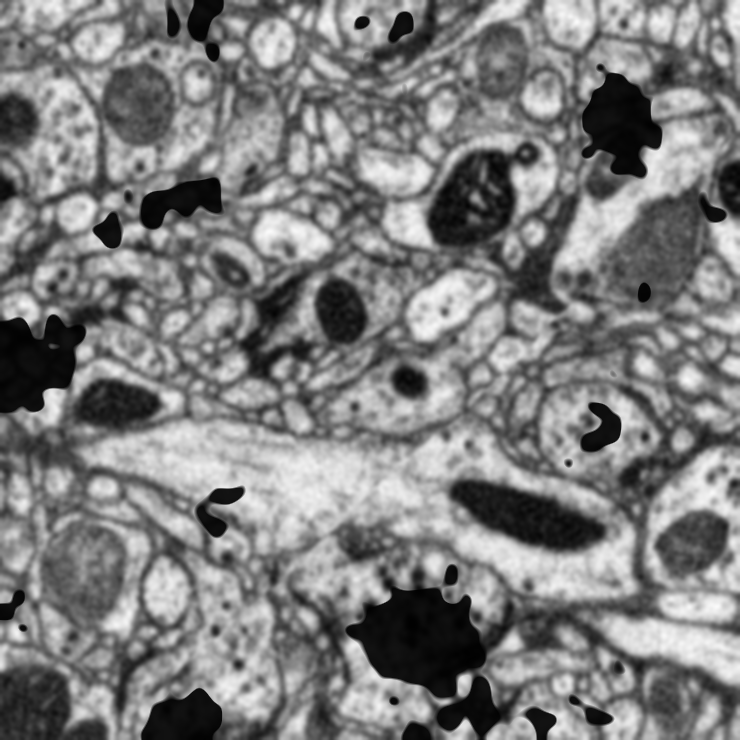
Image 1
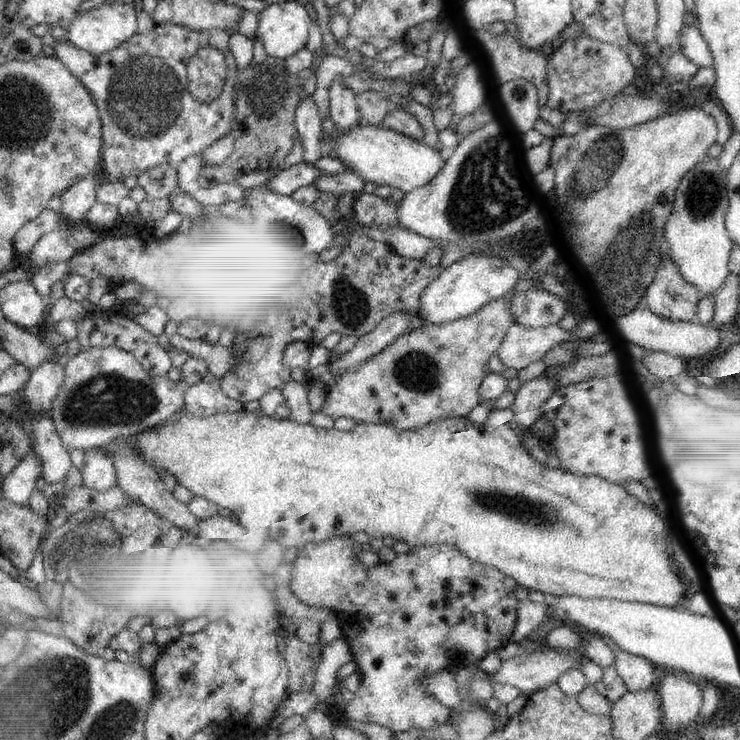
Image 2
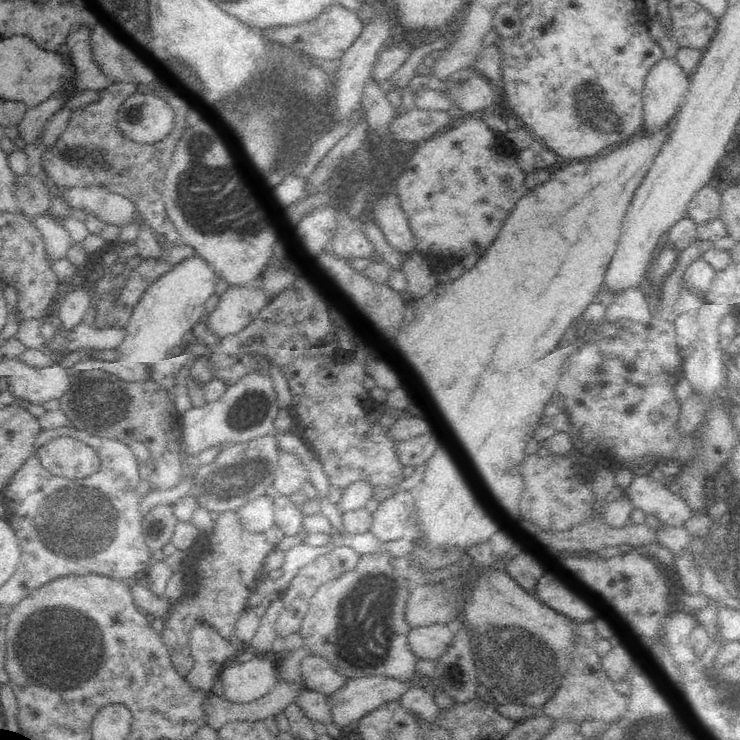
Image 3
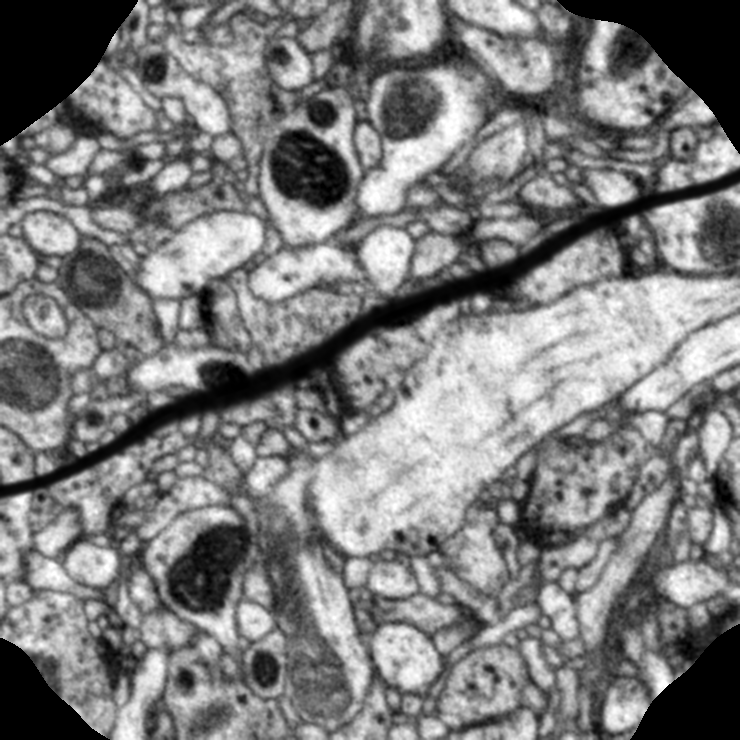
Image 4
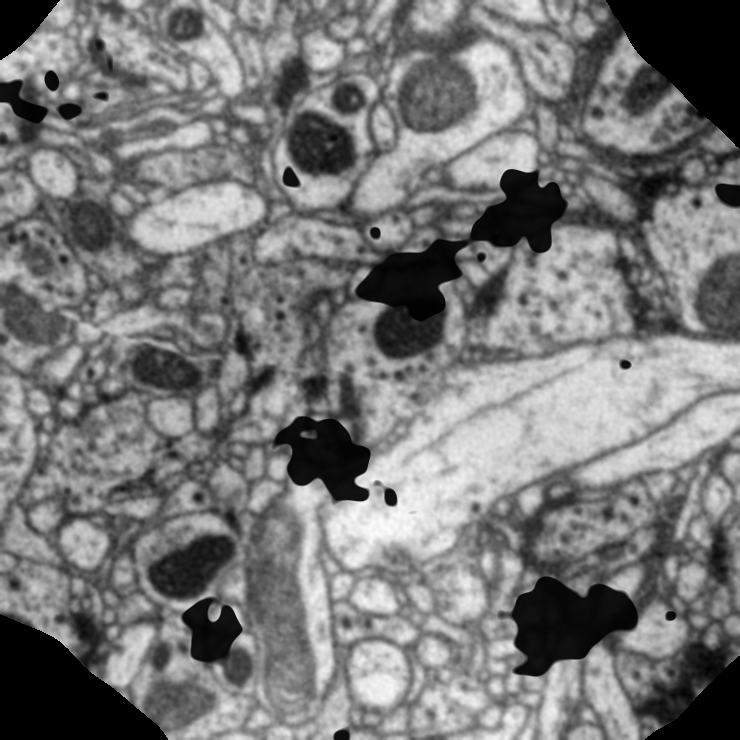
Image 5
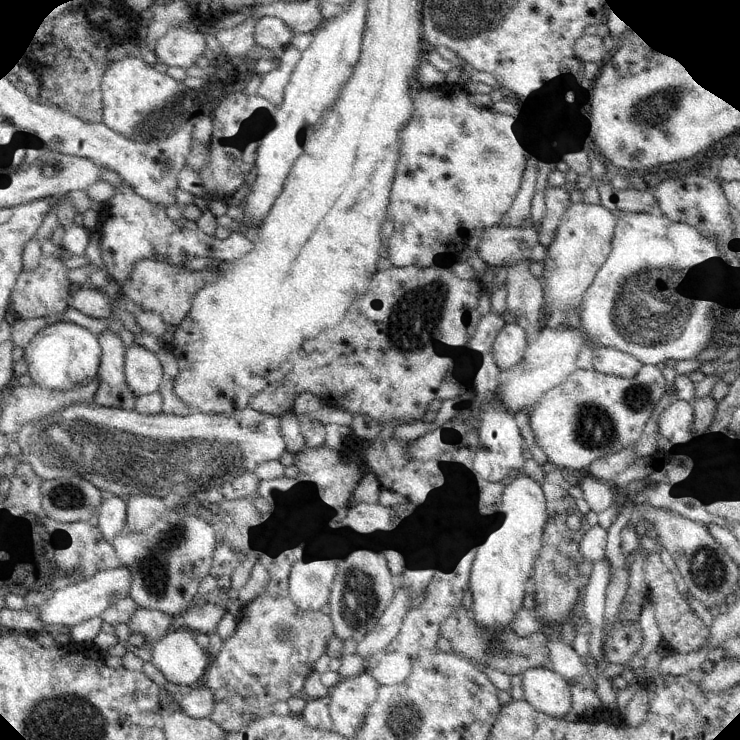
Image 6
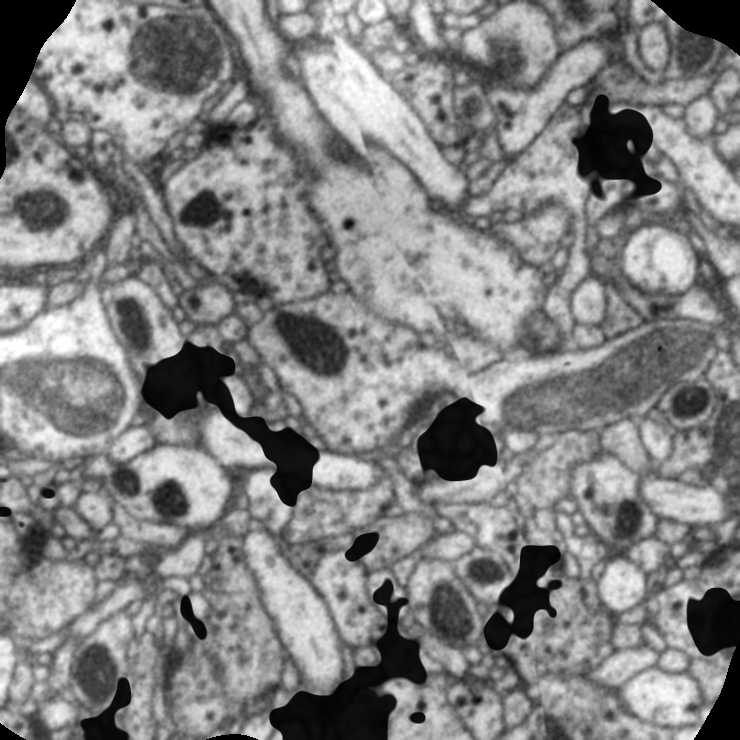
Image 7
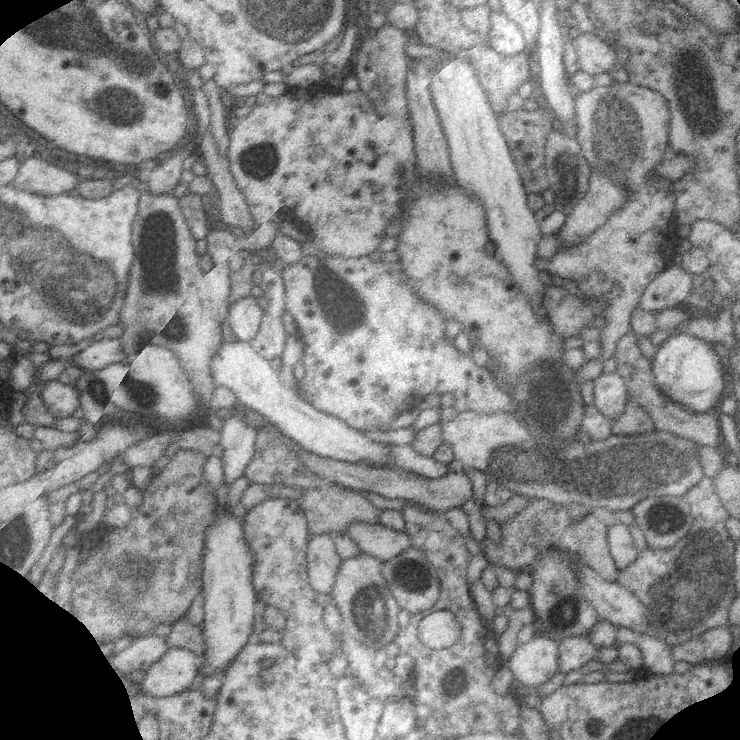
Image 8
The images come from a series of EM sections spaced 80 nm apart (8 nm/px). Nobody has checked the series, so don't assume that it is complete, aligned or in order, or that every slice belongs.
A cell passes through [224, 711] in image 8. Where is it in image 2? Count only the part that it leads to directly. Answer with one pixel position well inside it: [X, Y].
[151, 120]

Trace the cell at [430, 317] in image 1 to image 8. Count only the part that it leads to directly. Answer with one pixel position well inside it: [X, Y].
[245, 315]

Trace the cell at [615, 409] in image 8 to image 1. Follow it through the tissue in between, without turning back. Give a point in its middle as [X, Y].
[228, 546]

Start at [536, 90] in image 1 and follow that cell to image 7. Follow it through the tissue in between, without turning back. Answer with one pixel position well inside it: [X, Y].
[95, 508]

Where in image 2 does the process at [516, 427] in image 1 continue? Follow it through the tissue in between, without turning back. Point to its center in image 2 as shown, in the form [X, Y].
[531, 394]

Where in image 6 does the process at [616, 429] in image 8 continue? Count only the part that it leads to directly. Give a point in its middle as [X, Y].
[115, 390]

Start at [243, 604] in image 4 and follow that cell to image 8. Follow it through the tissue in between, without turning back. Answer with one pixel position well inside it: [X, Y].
[621, 546]

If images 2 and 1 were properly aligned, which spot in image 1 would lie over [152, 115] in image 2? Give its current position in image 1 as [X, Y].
[146, 124]

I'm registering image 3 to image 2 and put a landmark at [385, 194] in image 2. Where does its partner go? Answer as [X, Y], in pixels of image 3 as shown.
[210, 307]

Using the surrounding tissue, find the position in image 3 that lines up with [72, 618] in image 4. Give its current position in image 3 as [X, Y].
[257, 737]

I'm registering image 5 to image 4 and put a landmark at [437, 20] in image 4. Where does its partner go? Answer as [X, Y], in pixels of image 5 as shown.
[472, 20]

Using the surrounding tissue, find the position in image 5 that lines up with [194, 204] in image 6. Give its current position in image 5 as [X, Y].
[537, 556]

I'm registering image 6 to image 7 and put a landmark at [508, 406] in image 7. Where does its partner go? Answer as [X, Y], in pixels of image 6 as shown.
[245, 456]

